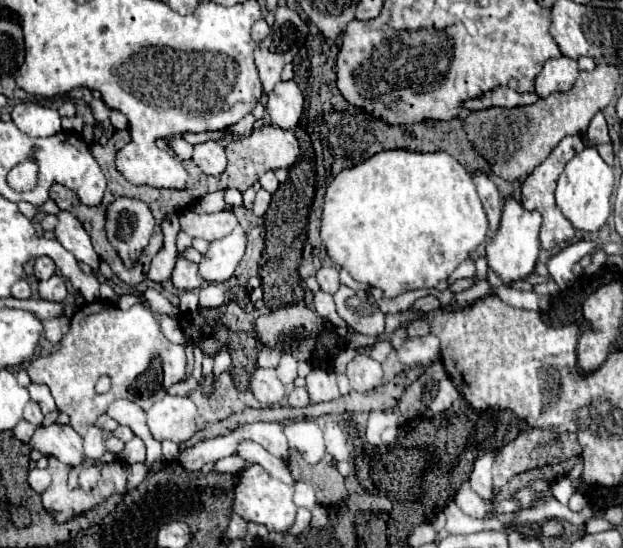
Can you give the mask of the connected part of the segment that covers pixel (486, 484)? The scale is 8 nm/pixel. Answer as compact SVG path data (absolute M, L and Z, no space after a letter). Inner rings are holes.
M484 452L476 458L474 470L470 474L470 484L476 494L480 494L486 500L496 500L498 490L494 490L494 480L492 480L492 464L494 464L496 452Z

